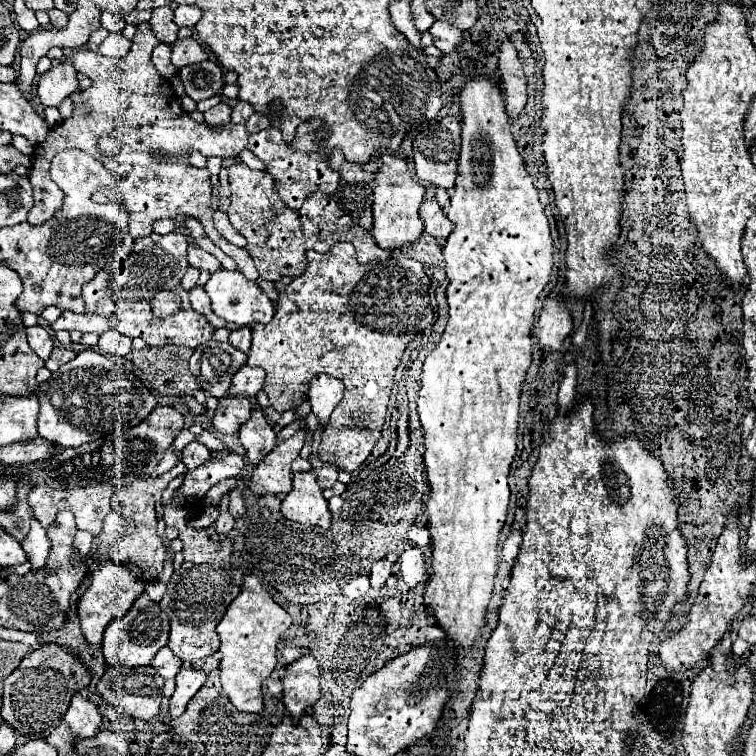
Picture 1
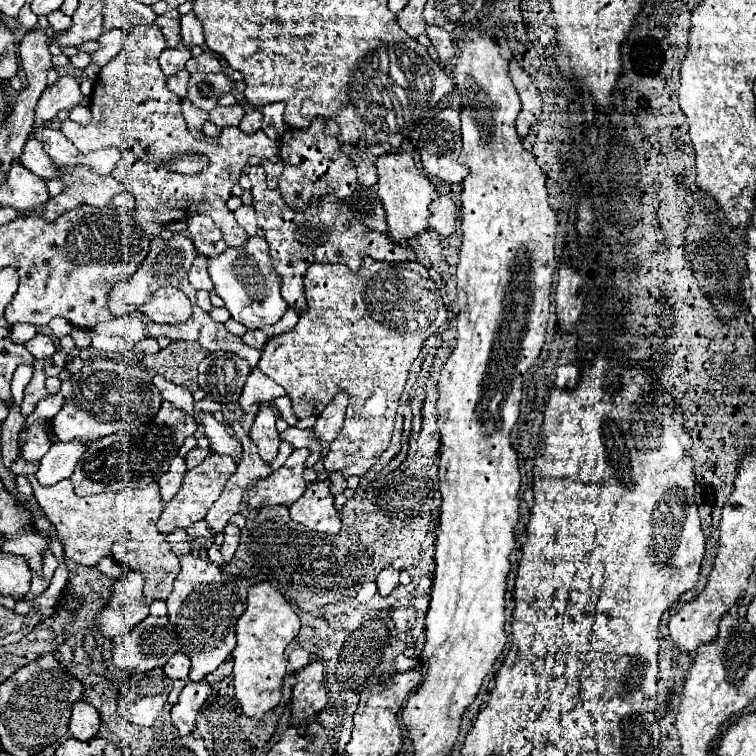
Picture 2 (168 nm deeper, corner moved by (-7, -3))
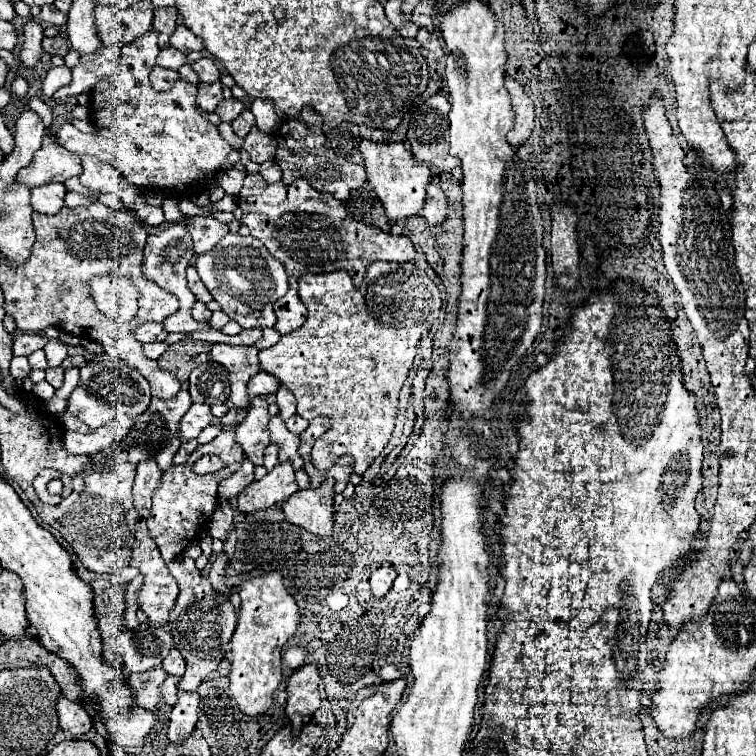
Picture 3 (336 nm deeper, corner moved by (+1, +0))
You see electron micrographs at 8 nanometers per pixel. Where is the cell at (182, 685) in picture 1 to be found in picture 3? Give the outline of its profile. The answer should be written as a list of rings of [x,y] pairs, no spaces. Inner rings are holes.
[[[177,691],[177,697],[179,701],[171,711],[169,733],[167,733],[171,743],[185,741],[195,729],[199,717],[199,695],[195,691]]]

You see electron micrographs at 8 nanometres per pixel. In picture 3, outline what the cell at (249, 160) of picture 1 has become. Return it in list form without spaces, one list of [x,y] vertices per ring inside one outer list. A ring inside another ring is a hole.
[[[267,161],[267,163],[263,163],[259,173],[263,175],[263,179],[265,179],[267,183],[273,183],[273,181],[279,181],[279,179],[281,179],[281,169],[279,169],[279,165],[277,165],[275,161]]]

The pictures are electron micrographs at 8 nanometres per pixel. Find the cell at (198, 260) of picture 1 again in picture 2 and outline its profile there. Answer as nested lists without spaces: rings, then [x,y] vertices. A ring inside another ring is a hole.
[[[197,256],[193,260],[191,270],[189,270],[189,282],[195,290],[213,292],[213,282],[209,280],[209,274],[207,274],[207,258],[205,256]]]

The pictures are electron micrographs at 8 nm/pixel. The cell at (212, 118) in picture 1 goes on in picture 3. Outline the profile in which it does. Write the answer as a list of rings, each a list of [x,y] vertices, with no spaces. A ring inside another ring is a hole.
[[[223,99],[223,101],[215,107],[215,113],[221,117],[221,121],[231,123],[243,109],[245,109],[245,107],[243,107],[241,101],[237,101],[237,99]]]

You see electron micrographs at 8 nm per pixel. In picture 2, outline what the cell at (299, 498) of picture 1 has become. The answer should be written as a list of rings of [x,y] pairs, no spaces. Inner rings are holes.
[[[329,482],[307,484],[307,492],[291,504],[289,514],[295,522],[315,532],[337,534],[341,530],[341,522],[333,506],[333,496],[329,492]]]

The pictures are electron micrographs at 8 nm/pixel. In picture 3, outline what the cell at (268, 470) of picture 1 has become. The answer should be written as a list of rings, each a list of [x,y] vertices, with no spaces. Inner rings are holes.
[[[291,461],[275,465],[263,479],[253,481],[237,495],[237,509],[253,513],[265,507],[281,507],[295,491],[299,491]]]

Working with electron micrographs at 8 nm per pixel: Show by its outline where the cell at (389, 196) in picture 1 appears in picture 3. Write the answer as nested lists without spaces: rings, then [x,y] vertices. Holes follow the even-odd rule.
[[[363,139],[359,149],[365,159],[367,179],[373,185],[379,201],[383,203],[389,223],[395,225],[397,221],[405,221],[413,215],[421,215],[425,205],[425,191],[431,181],[429,167],[417,163],[417,159],[401,143],[391,145],[391,143],[373,143],[369,139]]]

